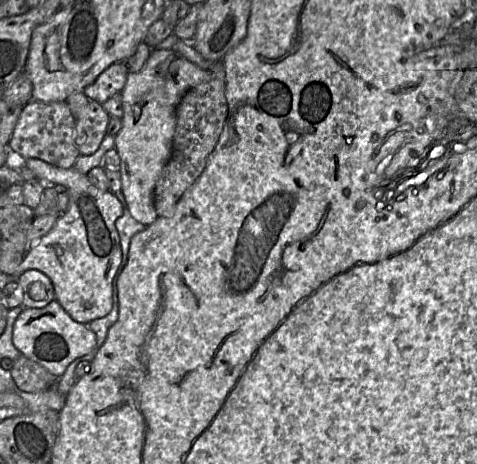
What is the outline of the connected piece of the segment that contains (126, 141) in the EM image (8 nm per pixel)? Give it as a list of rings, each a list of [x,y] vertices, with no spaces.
[[[153,48],[143,68],[136,73],[128,73],[121,92],[123,104],[122,127],[115,135],[115,147],[120,157],[121,191],[132,217],[148,226],[158,215],[154,208],[154,188],[164,166],[169,161],[176,128],[176,109],[183,96],[192,88],[211,79],[209,70],[204,70],[172,49]]]

